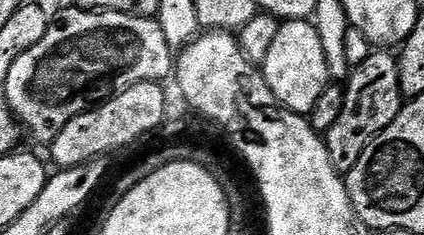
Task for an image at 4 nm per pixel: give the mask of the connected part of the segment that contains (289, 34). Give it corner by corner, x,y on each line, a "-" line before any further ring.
306,19
281,22
278,37
274,37
270,53
266,53
262,74
266,85
270,85
274,97
278,97
282,106
299,115
311,116
318,97
322,97
322,93
330,86
326,53
322,49
321,39
318,38
315,22

